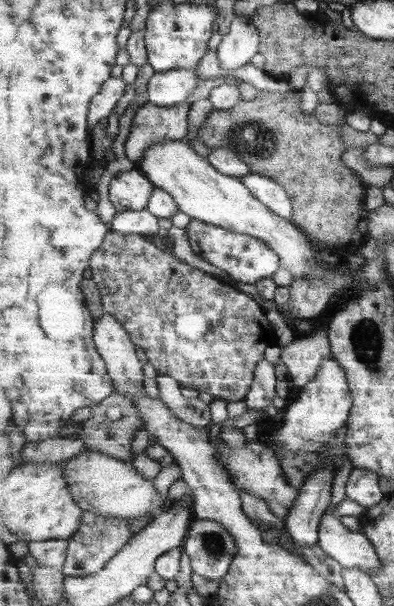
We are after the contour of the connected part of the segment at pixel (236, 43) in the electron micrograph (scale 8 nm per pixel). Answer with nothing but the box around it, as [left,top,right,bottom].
[216,16,261,72]

